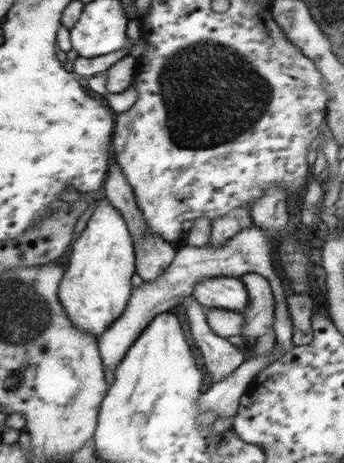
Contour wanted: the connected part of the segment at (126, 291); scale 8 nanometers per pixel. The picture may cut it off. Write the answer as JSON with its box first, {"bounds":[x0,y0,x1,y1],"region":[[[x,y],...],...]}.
{"bounds":[57,194,135,340],"region":[[[99,194],[94,212],[90,216],[86,227],[76,242],[72,244],[68,268],[66,268],[63,279],[60,281],[57,297],[64,305],[64,310],[68,318],[71,318],[71,321],[75,324],[75,327],[88,331],[91,335],[95,335],[96,340],[100,340],[99,335],[108,330],[112,322],[125,311],[133,289],[130,279],[134,274],[135,250],[126,221],[120,211],[111,205],[106,196]]]}

